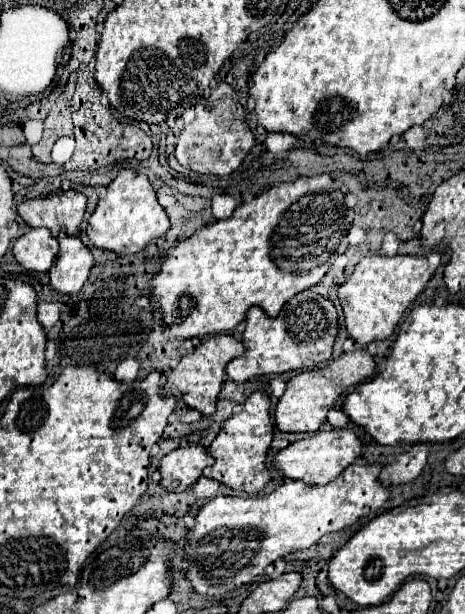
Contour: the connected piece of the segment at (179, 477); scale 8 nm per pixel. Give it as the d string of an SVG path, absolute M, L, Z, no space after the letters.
M182 444L160 460L160 484L170 492L182 492L192 486L206 466L212 466L214 458L202 444Z

